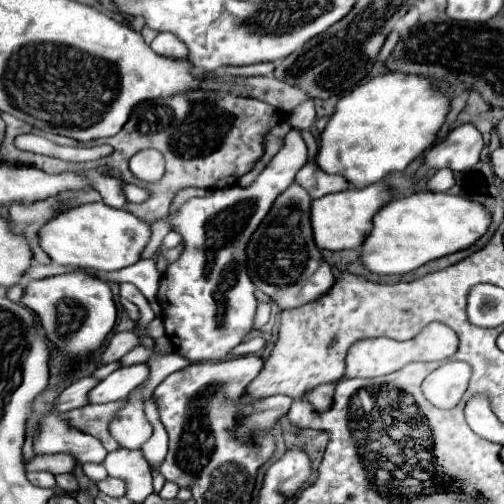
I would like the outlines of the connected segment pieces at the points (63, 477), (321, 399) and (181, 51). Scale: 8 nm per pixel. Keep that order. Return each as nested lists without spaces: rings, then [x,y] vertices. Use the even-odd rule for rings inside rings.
[[[57,474],[55,480],[57,480],[57,484],[59,484],[65,492],[71,492],[71,494],[73,494],[75,490],[79,490],[79,484],[77,484],[77,480],[75,480],[73,474]]]
[[[335,384],[320,385],[309,392],[305,399],[318,412],[325,412],[333,404],[333,390],[335,390]]]
[[[159,32],[155,40],[151,42],[151,50],[161,56],[173,56],[173,58],[187,58],[187,48],[177,40],[177,36],[169,32]]]

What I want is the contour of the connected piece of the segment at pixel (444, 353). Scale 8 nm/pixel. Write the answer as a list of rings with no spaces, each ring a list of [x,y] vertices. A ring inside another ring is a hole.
[[[429,324],[425,326],[415,338],[405,340],[405,342],[397,342],[393,338],[369,338],[369,340],[359,340],[357,344],[353,344],[345,356],[345,378],[351,376],[365,376],[365,378],[375,378],[375,376],[385,376],[391,374],[399,368],[403,368],[409,362],[443,362],[449,360],[455,352],[457,352],[457,344],[459,338],[457,334],[445,326],[445,324]]]

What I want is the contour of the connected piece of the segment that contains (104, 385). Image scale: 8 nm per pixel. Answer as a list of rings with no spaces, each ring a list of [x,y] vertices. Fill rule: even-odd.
[[[135,364],[127,368],[119,368],[107,378],[103,378],[95,388],[89,390],[89,404],[105,404],[127,398],[131,390],[143,384],[149,378],[147,364]]]

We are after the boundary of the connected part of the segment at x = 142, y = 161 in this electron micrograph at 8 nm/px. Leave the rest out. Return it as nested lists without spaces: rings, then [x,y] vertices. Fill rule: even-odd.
[[[141,150],[129,160],[133,176],[141,176],[141,182],[159,182],[163,176],[163,156],[157,150]]]

